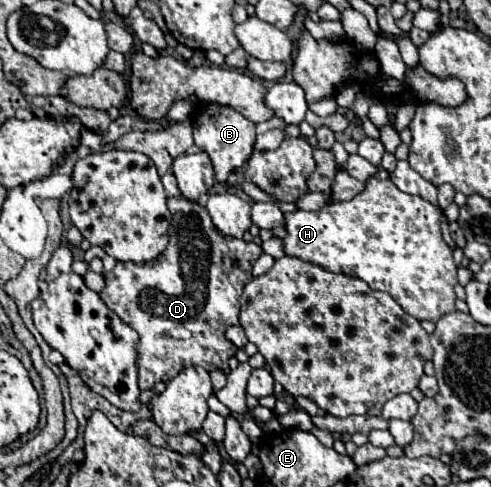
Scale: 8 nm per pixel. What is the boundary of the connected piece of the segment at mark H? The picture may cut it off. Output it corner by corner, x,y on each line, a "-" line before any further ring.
370,177
364,189
350,201
332,203
318,211
286,213
286,237
282,245
288,257
298,257
332,273
358,277
372,289
384,291
394,297
400,307
418,321
428,319
436,323
442,315
454,311
454,287
458,283
452,251
442,239
440,215
442,211
436,205
424,201
422,197
400,191
390,179
380,181
378,177

